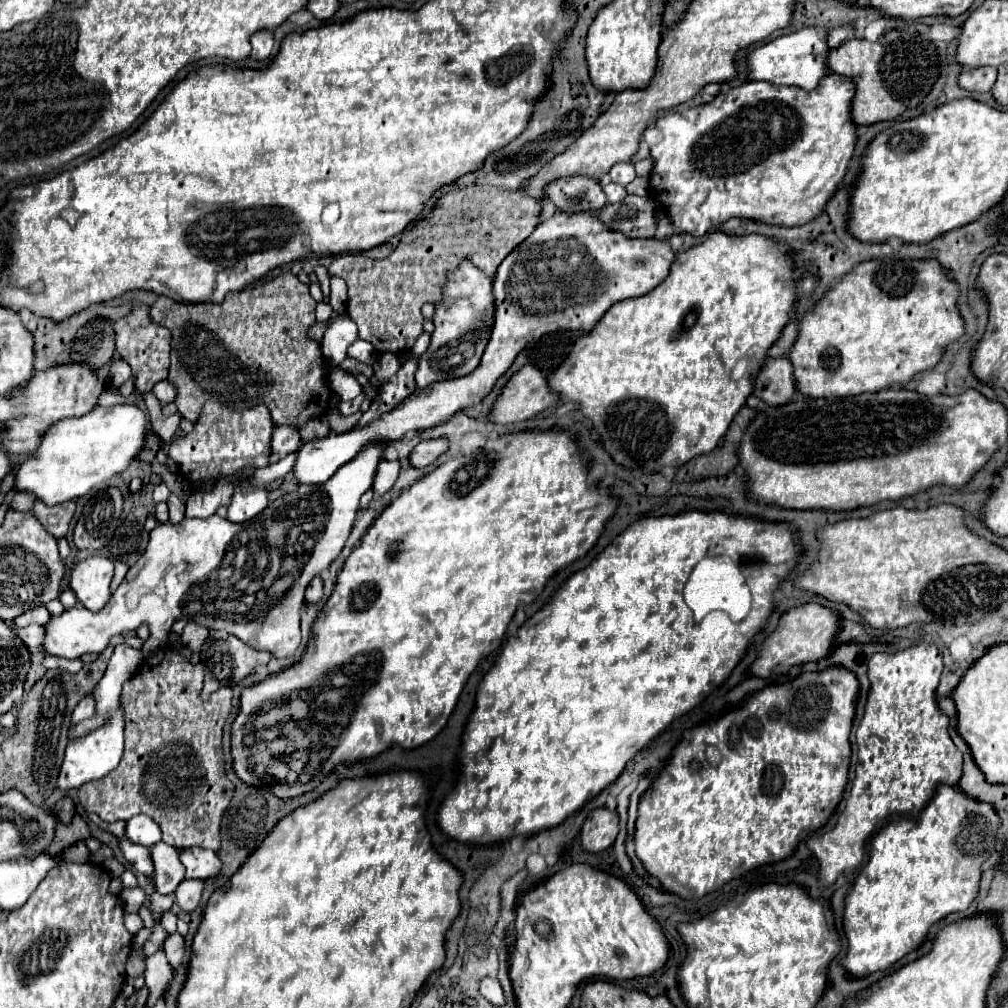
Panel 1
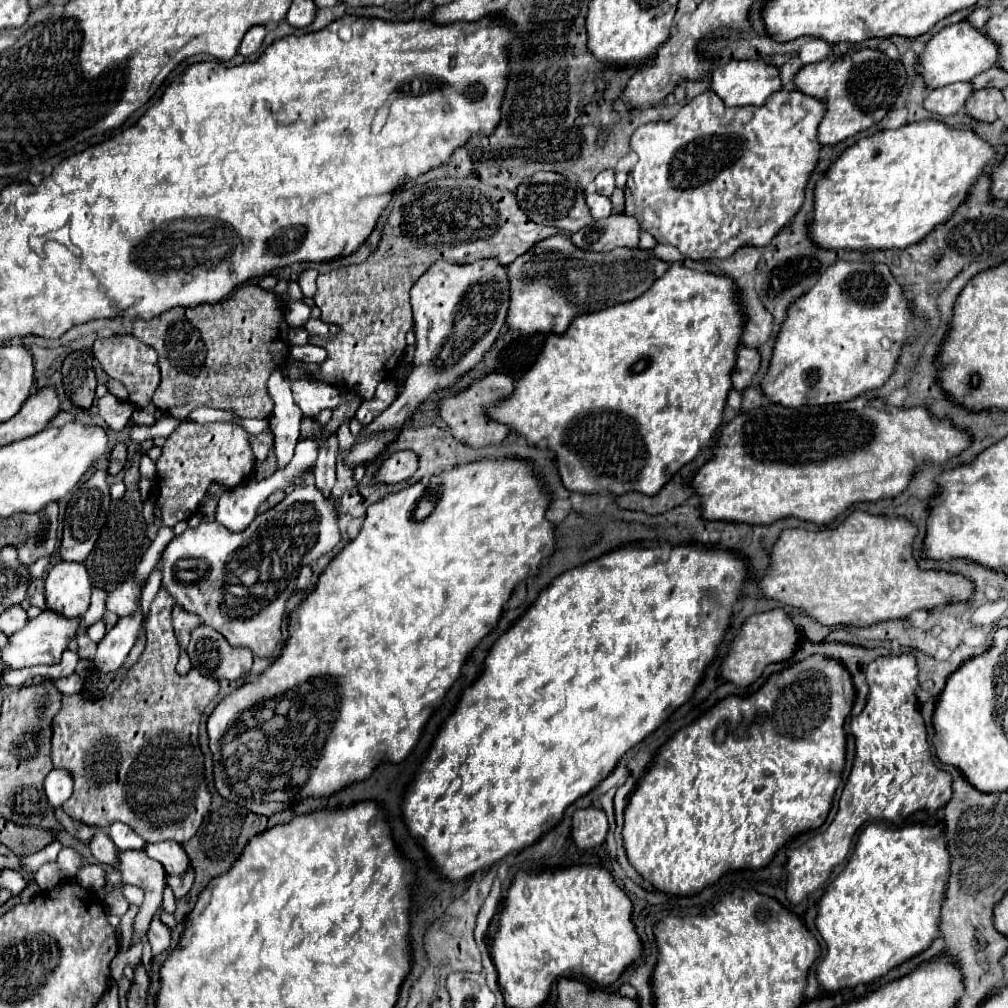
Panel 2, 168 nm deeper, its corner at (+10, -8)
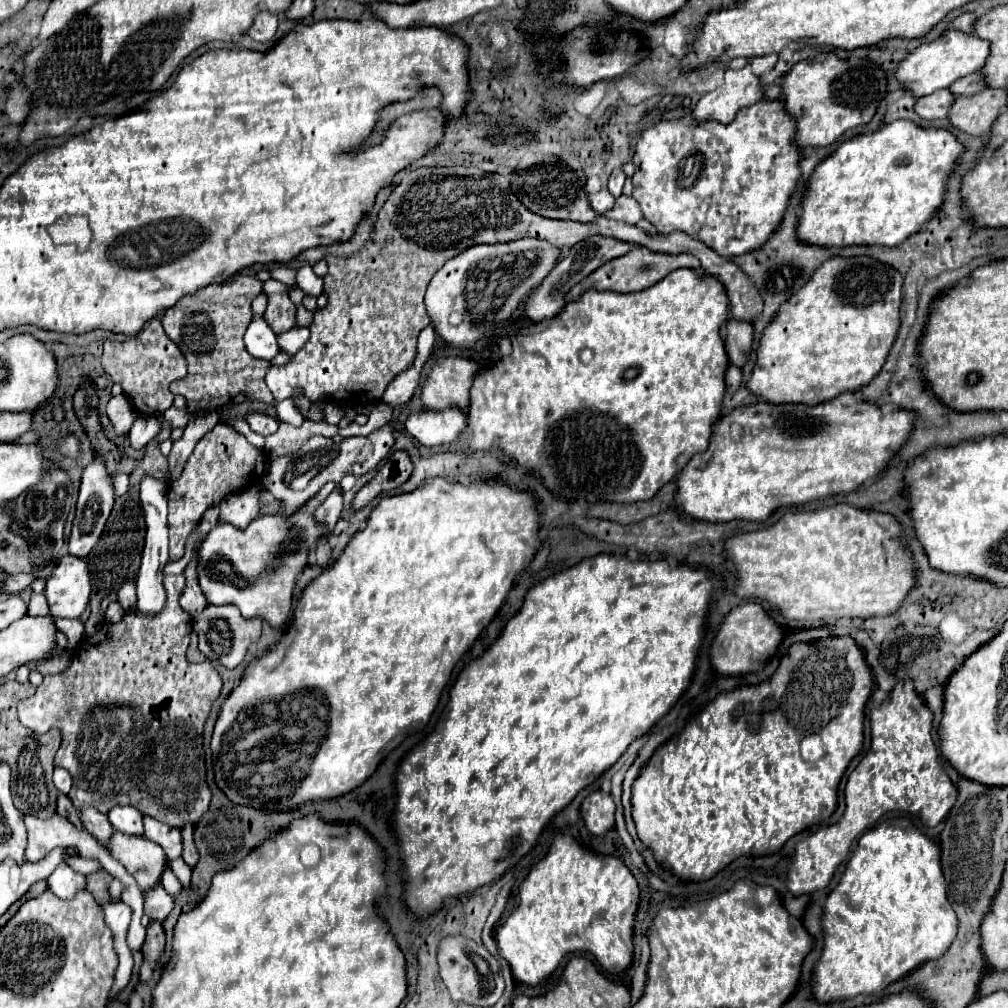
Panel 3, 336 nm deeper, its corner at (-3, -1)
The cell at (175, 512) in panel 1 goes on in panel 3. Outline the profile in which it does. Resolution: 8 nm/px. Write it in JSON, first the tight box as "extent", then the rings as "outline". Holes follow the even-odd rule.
{"extent":[118,582,136,612],"outline":[[[126,582],[120,590],[118,590],[118,602],[124,608],[124,612],[136,610],[136,584],[134,582]]]}

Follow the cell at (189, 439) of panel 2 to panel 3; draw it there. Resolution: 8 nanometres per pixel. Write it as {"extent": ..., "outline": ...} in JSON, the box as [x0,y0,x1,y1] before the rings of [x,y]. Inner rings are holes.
{"extent":[168,422,268,560],"outline":[[[218,422],[206,436],[198,440],[194,452],[184,464],[182,476],[172,482],[168,488],[168,528],[170,528],[170,560],[178,560],[184,554],[184,544],[192,526],[202,518],[202,514],[224,500],[224,496],[232,494],[232,490],[240,490],[250,486],[252,482],[260,482],[266,470],[268,456],[264,450],[252,446],[238,430],[232,426]]]}

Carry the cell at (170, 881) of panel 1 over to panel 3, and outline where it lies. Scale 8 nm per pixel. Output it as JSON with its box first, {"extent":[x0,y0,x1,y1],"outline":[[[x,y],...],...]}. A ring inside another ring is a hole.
{"extent":[106,832,168,894],"outline":[[[116,832],[106,848],[128,870],[128,874],[136,878],[142,894],[160,884],[168,858],[156,842],[144,836],[124,836]]]}

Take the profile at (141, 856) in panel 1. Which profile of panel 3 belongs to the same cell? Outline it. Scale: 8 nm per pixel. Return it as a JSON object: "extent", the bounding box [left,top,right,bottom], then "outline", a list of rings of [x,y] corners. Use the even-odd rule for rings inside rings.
{"extent":[80,810,114,844],"outline":[[[80,810],[80,818],[84,822],[84,828],[100,842],[100,844],[108,844],[110,838],[114,836],[114,826],[110,824],[110,820],[100,814],[98,810]]]}

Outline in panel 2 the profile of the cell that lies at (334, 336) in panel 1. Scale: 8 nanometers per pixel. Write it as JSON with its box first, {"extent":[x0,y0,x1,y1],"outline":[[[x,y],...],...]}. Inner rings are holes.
{"extent":[305,317,339,339],"outline":[[[313,317],[305,321],[305,329],[307,329],[309,335],[319,335],[319,337],[325,337],[325,339],[331,337],[331,335],[337,335],[337,331],[339,331],[337,325],[327,325],[327,323],[313,319]]]}

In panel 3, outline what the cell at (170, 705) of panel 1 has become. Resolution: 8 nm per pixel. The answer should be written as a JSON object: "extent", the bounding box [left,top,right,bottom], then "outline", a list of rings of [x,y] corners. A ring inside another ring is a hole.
{"extent":[20,574,222,828],"outline":[[[178,574],[178,576],[166,576],[164,578],[164,588],[166,588],[166,606],[164,610],[156,616],[156,618],[144,618],[136,612],[128,612],[124,614],[122,622],[120,624],[106,624],[106,630],[104,626],[86,640],[86,644],[74,654],[70,666],[60,672],[60,674],[54,674],[54,676],[44,676],[44,682],[38,686],[36,694],[32,698],[26,698],[24,702],[20,702],[20,722],[24,722],[24,726],[28,726],[30,730],[38,728],[40,732],[40,726],[42,726],[42,732],[50,730],[50,728],[56,728],[60,730],[62,734],[62,746],[56,754],[56,766],[62,766],[66,768],[72,778],[74,778],[74,786],[68,794],[68,798],[72,800],[72,804],[76,808],[96,808],[98,812],[102,814],[108,814],[114,806],[134,806],[140,814],[146,814],[146,816],[152,816],[168,826],[174,826],[174,828],[184,828],[184,824],[192,824],[196,826],[202,816],[208,812],[208,804],[210,804],[210,788],[206,784],[206,764],[204,764],[204,744],[202,744],[202,728],[204,728],[204,722],[210,714],[210,708],[214,704],[214,700],[220,696],[220,690],[222,690],[222,678],[220,674],[216,672],[216,668],[212,666],[212,662],[202,662],[202,664],[190,664],[186,660],[186,650],[188,650],[188,644],[190,644],[190,634],[192,634],[192,620],[188,618],[188,614],[184,614],[184,610],[180,610],[180,604],[178,604],[178,598],[186,586],[186,580],[184,580],[184,574]]]}

